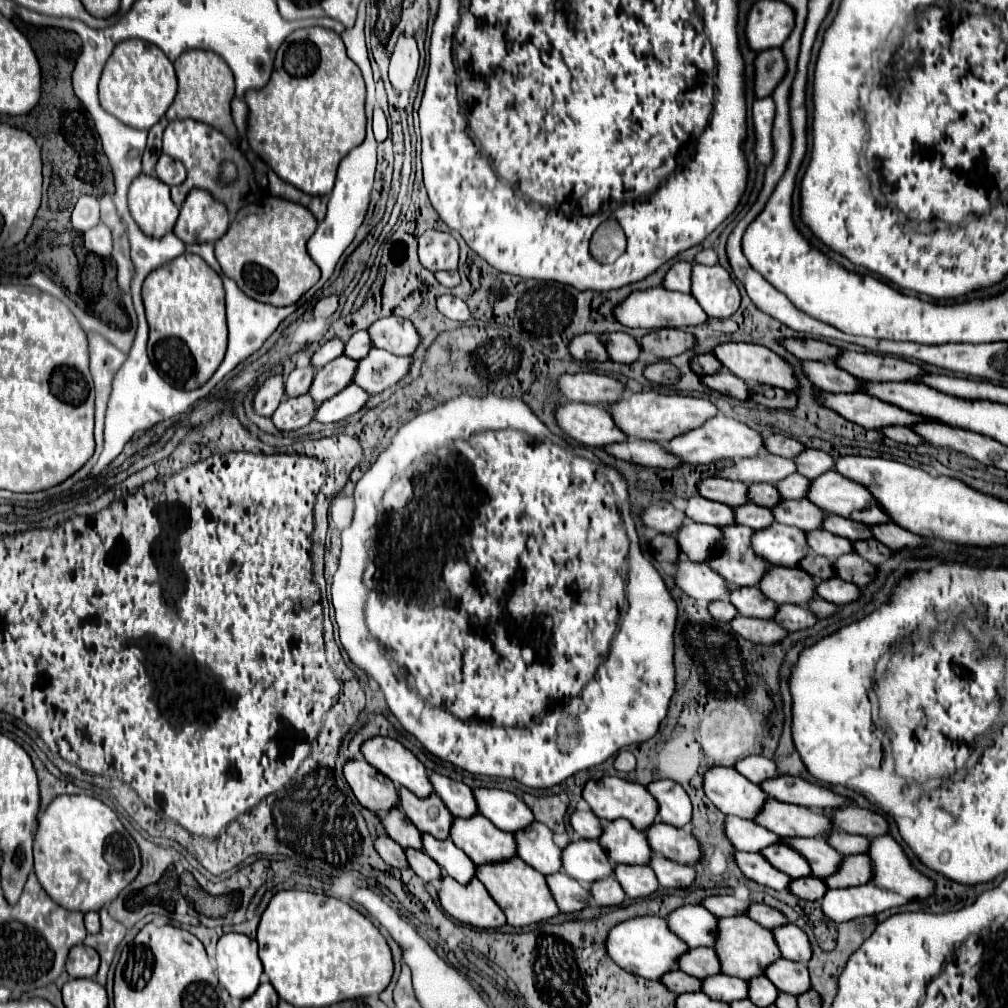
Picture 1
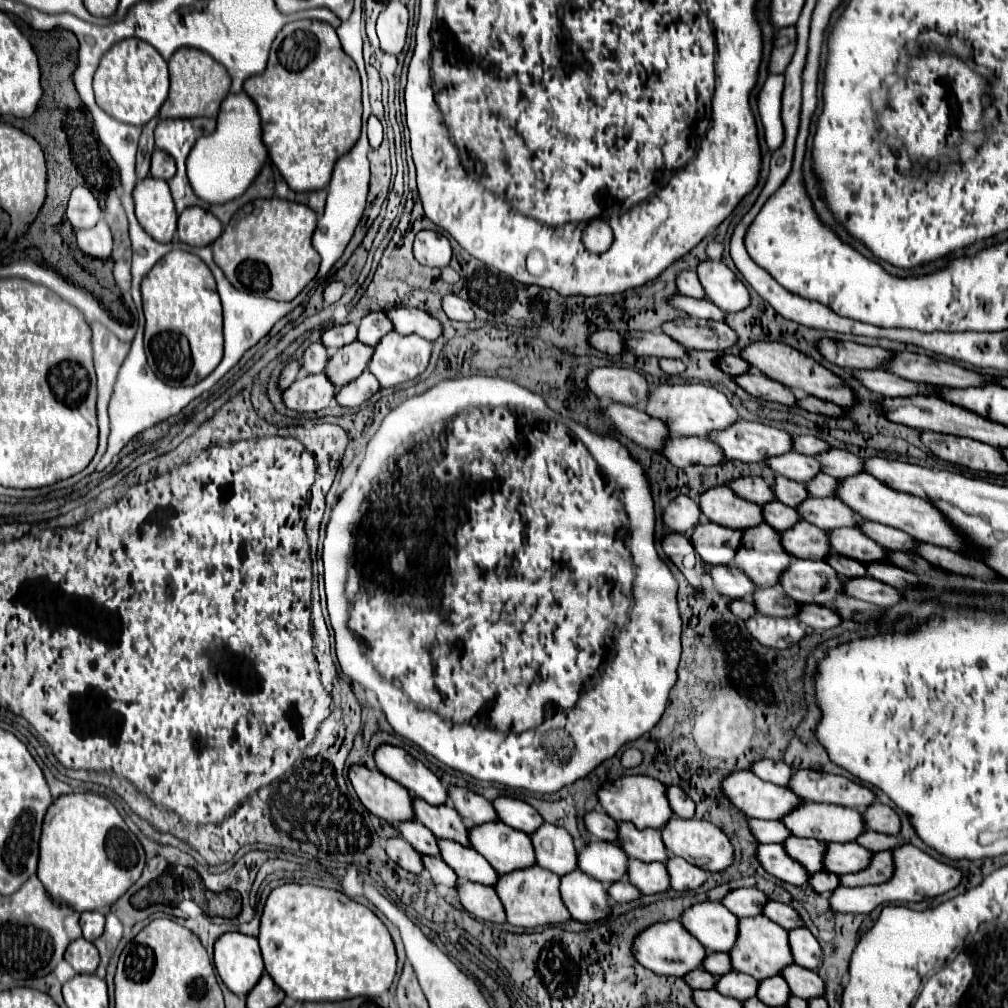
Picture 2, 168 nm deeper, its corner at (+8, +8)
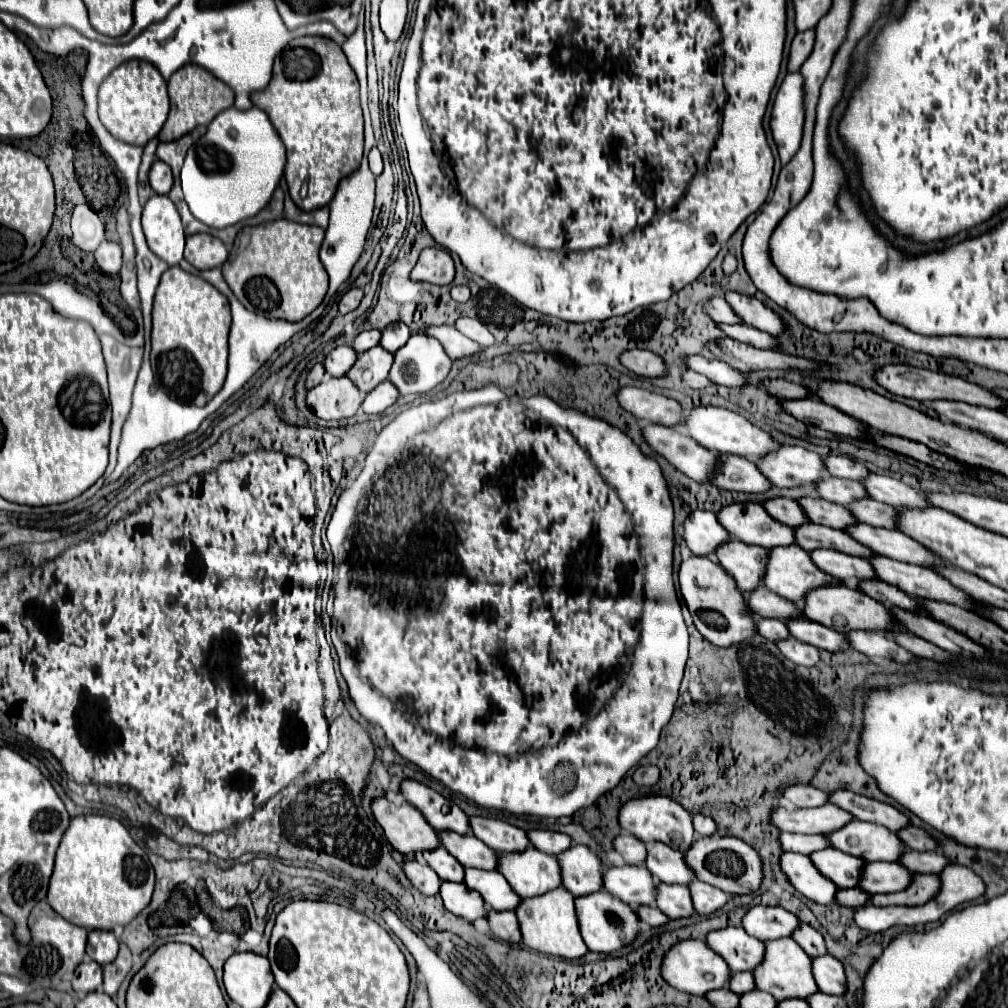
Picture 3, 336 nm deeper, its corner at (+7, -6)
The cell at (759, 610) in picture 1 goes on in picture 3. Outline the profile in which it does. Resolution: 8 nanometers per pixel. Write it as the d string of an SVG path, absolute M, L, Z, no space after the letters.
M789 620L785 622L791 636L807 642L819 650L827 650L827 652L843 652L845 648L851 648L849 638L845 634L839 634L831 628L825 628L823 624L817 624L813 620Z

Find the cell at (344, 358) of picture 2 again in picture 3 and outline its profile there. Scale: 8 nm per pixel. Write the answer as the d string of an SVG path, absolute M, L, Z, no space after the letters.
M375 346L369 352L359 354L357 362L353 364L353 368L347 374L355 382L355 386L367 394L377 384L387 380L391 364L393 364L393 354L381 346Z

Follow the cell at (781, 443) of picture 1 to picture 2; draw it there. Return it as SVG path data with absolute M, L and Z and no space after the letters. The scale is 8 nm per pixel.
M792 436L792 450L800 452L800 454L806 454L806 456L816 456L824 450L828 450L830 446L816 438L816 436Z

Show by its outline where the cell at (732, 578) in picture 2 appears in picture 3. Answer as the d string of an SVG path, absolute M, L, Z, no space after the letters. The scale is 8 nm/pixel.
M761 586L749 596L749 604L755 614L761 618L781 618L781 620L791 620L791 618L805 618L803 608L793 604L791 600L785 600L783 596L775 596L769 588Z

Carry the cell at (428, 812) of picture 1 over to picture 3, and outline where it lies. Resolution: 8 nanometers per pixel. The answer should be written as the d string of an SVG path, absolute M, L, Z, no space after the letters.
M439 832L443 848L449 850L465 868L479 870L497 870L499 854L493 848L487 848L473 834L461 836L455 832Z

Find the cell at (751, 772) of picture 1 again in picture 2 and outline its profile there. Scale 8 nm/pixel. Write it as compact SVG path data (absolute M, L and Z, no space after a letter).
M758 760L750 766L750 772L756 774L760 780L778 784L778 786L786 786L788 778L792 774L790 766L786 766L784 762L774 762L774 760Z

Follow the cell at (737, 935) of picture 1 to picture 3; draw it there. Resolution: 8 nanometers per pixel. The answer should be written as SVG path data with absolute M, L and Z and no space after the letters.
M781 938L781 940L771 940L765 942L767 952L765 960L755 968L755 982L757 988L763 992L769 992L777 1002L787 1000L787 998L809 998L813 992L819 992L813 972L811 972L811 956L793 940L793 938Z

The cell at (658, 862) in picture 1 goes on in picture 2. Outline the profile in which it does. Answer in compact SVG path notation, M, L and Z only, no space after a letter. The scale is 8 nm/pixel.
M670 856L668 862L664 862L664 866L668 870L668 878L670 878L670 888L672 890L678 890L678 892L696 890L706 880L706 872L702 868L686 862L684 858Z

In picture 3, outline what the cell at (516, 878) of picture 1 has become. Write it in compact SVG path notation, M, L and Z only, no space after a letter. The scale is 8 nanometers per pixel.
M561 886L543 896L525 898L515 914L521 922L523 944L529 946L531 950L537 950L537 952L549 954L549 956L559 956L565 960L577 960L589 952L587 944L581 938L579 924L577 924L575 896L567 888Z

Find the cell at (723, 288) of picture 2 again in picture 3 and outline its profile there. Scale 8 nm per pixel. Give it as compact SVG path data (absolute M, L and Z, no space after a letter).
M727 292L725 300L731 304L735 314L743 318L745 324L759 328L763 332L769 332L773 336L779 336L781 332L785 332L783 318L775 310L767 308L761 300L751 298L751 296L743 296L737 292Z

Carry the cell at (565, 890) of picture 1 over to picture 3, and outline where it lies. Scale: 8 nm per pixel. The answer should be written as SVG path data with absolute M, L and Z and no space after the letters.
M599 890L595 894L577 898L575 906L577 906L577 918L579 918L581 936L583 936L585 944L589 946L589 950L593 950L593 952L613 954L613 952L621 950L623 946L631 944L641 932L637 912L629 904L617 900L615 896L611 896L605 890Z

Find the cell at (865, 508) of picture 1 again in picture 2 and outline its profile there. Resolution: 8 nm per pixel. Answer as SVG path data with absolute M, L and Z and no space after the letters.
M866 472L856 474L852 478L838 478L838 482L840 482L840 490L836 492L836 496L846 506L852 506L852 510L856 510L856 514L860 514L864 520L872 520L872 522L880 522L880 524L904 530L906 534L910 534L912 538L916 538L920 542L946 546L954 552L960 552L960 546L964 546L962 536L944 520L944 516L930 502L926 502L922 498L912 498L910 494L896 492L896 490L884 486L882 482L876 482L876 478L872 478Z

